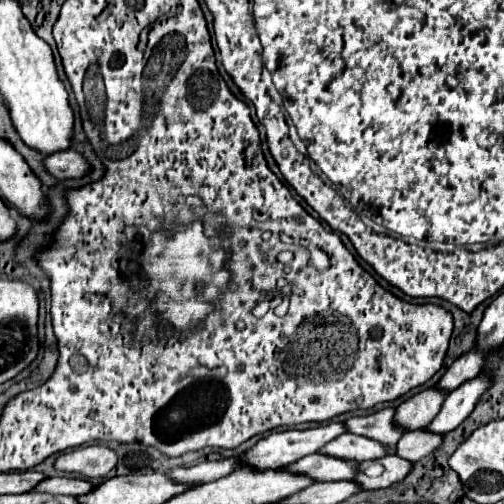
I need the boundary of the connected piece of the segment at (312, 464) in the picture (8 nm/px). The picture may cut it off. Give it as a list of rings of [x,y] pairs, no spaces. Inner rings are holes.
[[[320,452],[304,456],[302,460],[290,466],[292,472],[308,474],[318,482],[326,480],[352,480],[354,472],[358,472],[356,460],[338,460],[334,456],[322,456]]]

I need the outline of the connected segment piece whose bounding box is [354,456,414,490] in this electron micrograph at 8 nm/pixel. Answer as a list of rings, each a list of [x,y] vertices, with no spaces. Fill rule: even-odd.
[[[384,456],[380,460],[374,460],[378,464],[384,466],[384,472],[376,478],[366,476],[364,468],[354,476],[354,480],[364,488],[364,490],[378,490],[378,488],[388,488],[400,480],[406,478],[406,474],[412,470],[414,464],[410,464],[410,460],[402,460],[400,456]]]

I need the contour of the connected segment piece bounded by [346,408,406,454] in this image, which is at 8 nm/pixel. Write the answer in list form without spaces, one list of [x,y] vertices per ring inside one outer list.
[[[382,408],[374,414],[352,416],[346,420],[348,432],[374,438],[388,446],[388,454],[394,454],[396,442],[406,434],[406,428],[394,428],[394,412],[396,408]]]

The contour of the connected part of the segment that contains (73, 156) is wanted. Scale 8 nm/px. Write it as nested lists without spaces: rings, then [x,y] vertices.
[[[66,148],[44,156],[44,168],[58,180],[80,178],[88,172],[88,162],[74,148]]]

